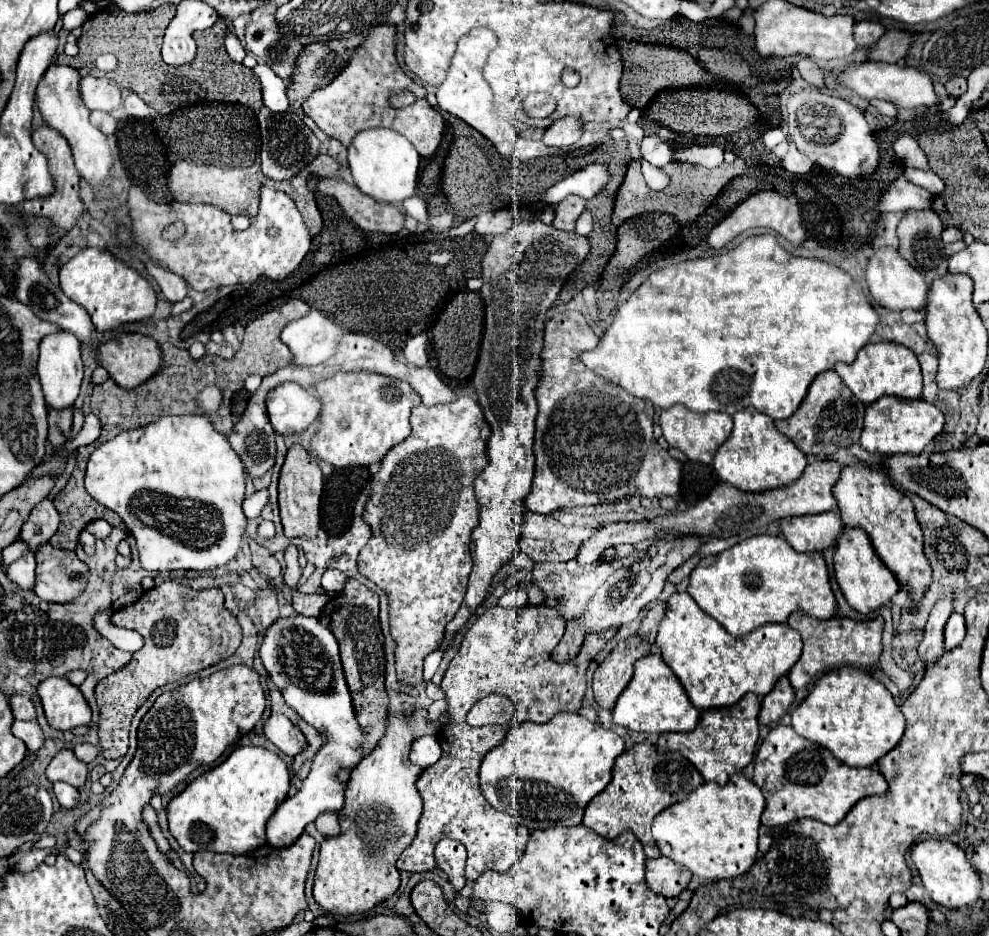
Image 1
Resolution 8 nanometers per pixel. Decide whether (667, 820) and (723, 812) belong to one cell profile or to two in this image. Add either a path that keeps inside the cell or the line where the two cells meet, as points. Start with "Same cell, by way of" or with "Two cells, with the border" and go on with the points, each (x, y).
Same cell, by way of (694, 817)

